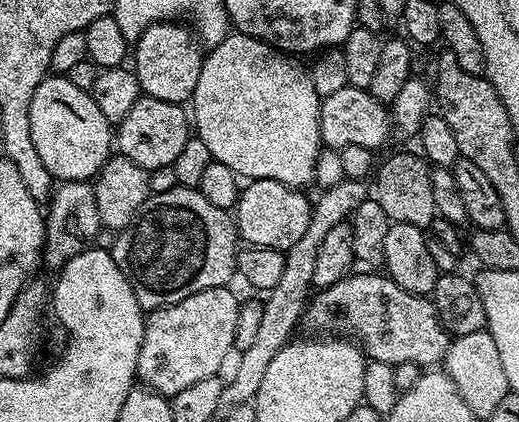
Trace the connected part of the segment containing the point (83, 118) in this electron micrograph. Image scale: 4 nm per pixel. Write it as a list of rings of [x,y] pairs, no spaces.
[[[64,74],[47,75],[36,86],[30,117],[32,142],[55,181],[93,181],[112,155],[112,126],[108,118],[100,114],[100,106],[96,106],[90,94],[68,82]]]

